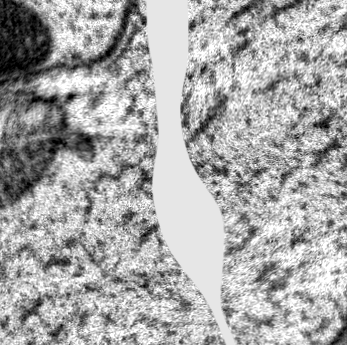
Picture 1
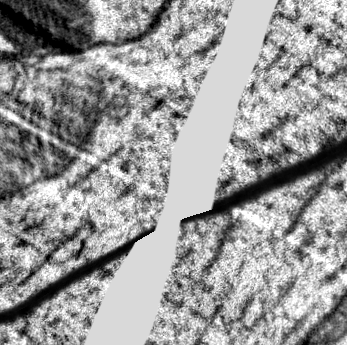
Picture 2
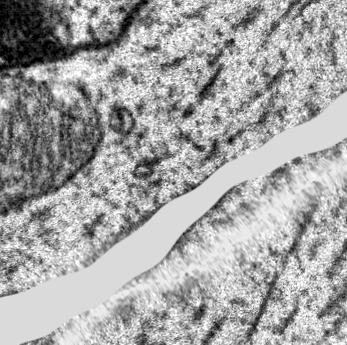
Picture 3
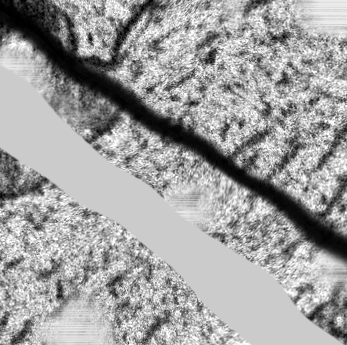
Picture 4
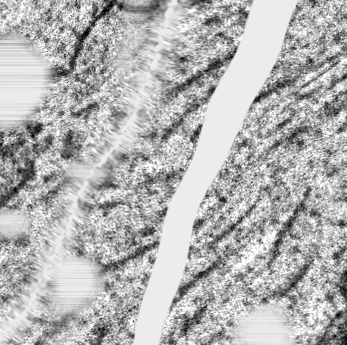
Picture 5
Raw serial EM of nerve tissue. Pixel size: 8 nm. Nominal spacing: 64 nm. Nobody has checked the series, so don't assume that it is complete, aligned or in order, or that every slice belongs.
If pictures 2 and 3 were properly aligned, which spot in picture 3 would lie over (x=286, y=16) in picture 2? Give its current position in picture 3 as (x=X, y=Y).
(x=239, y=4)

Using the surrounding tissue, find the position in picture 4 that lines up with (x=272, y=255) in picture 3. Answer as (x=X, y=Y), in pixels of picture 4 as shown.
(x=258, y=211)

